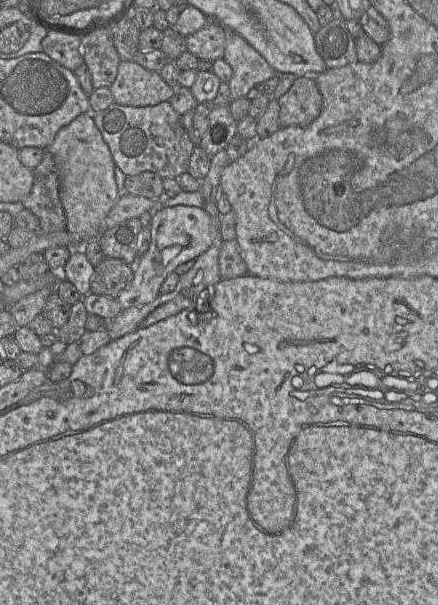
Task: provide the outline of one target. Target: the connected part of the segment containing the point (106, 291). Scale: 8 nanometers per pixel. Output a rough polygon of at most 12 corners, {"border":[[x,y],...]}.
{"border":[[104,258],[94,267],[90,293],[116,299],[129,287],[133,266]]}

